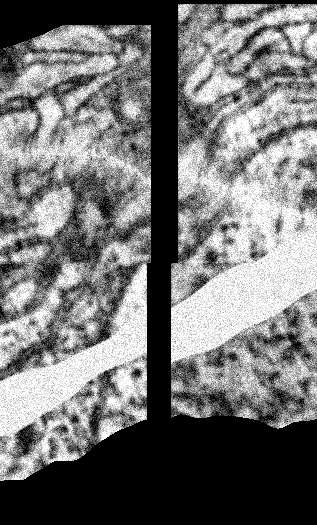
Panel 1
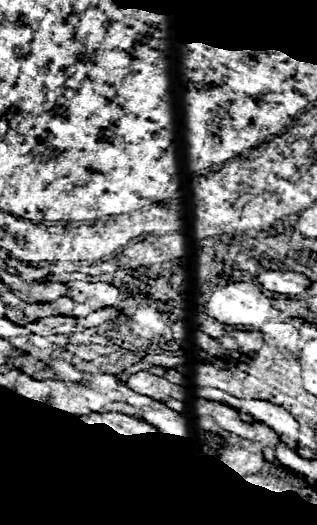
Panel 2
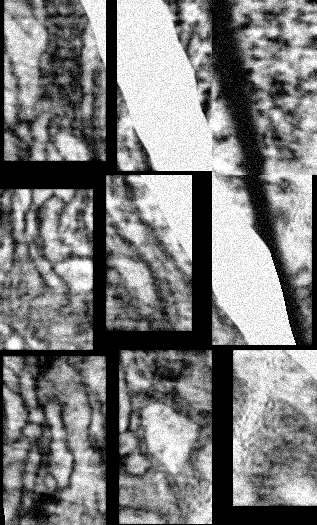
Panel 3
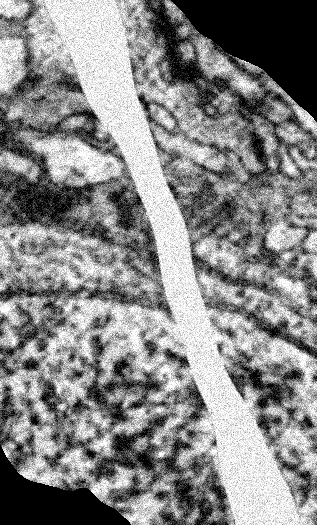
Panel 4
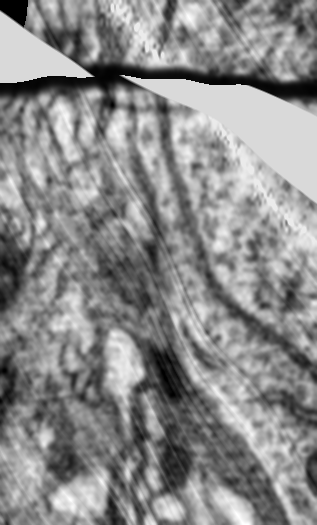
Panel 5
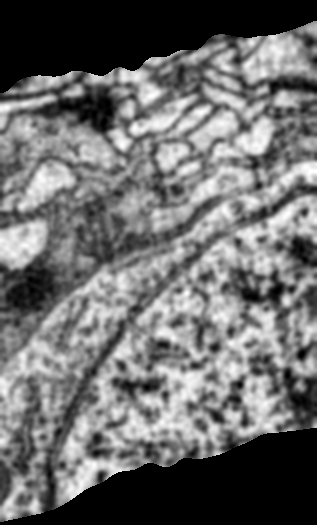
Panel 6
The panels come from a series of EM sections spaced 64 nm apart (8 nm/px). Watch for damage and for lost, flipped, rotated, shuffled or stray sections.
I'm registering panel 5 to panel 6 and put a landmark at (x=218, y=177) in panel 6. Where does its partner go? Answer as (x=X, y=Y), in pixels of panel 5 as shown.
(x=111, y=151)

